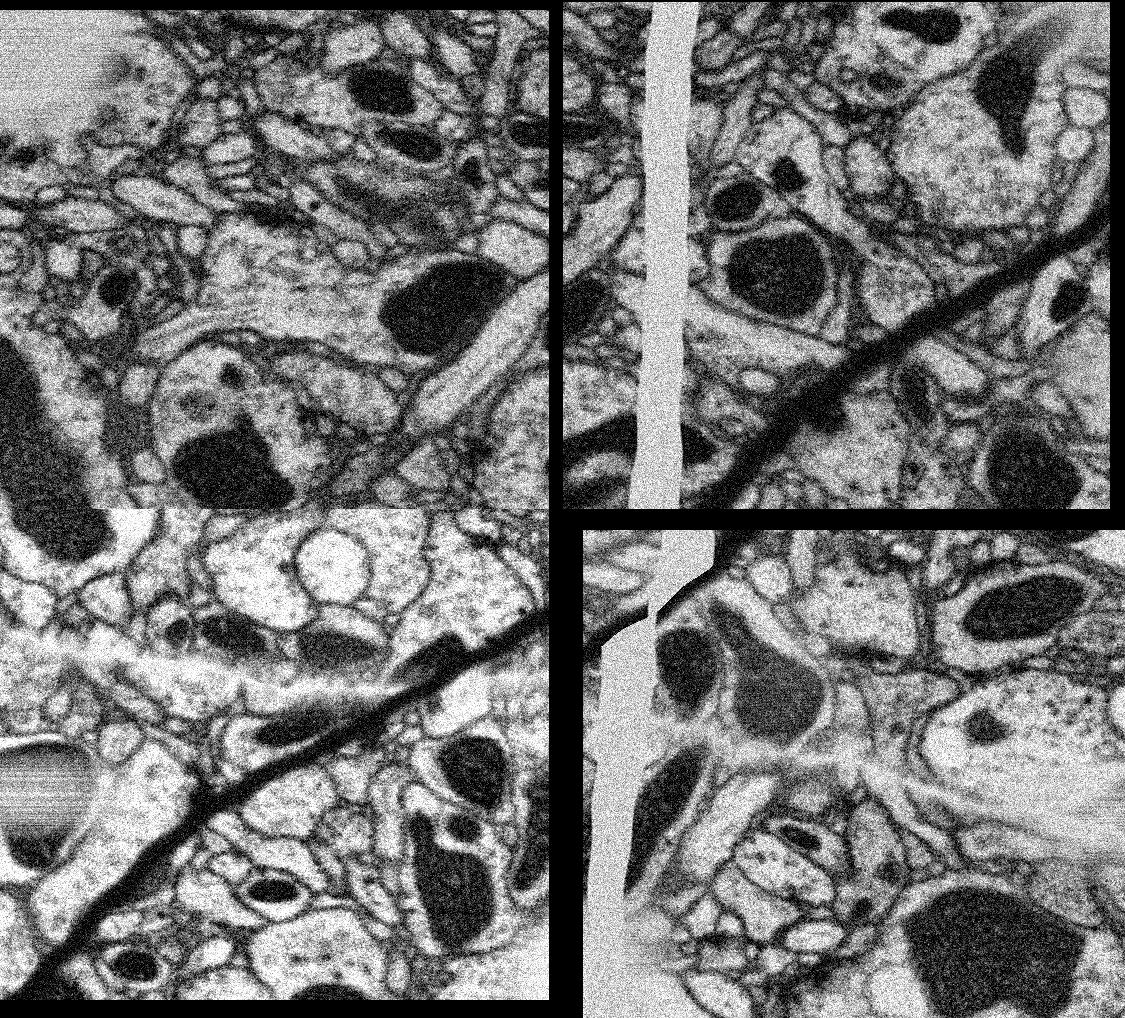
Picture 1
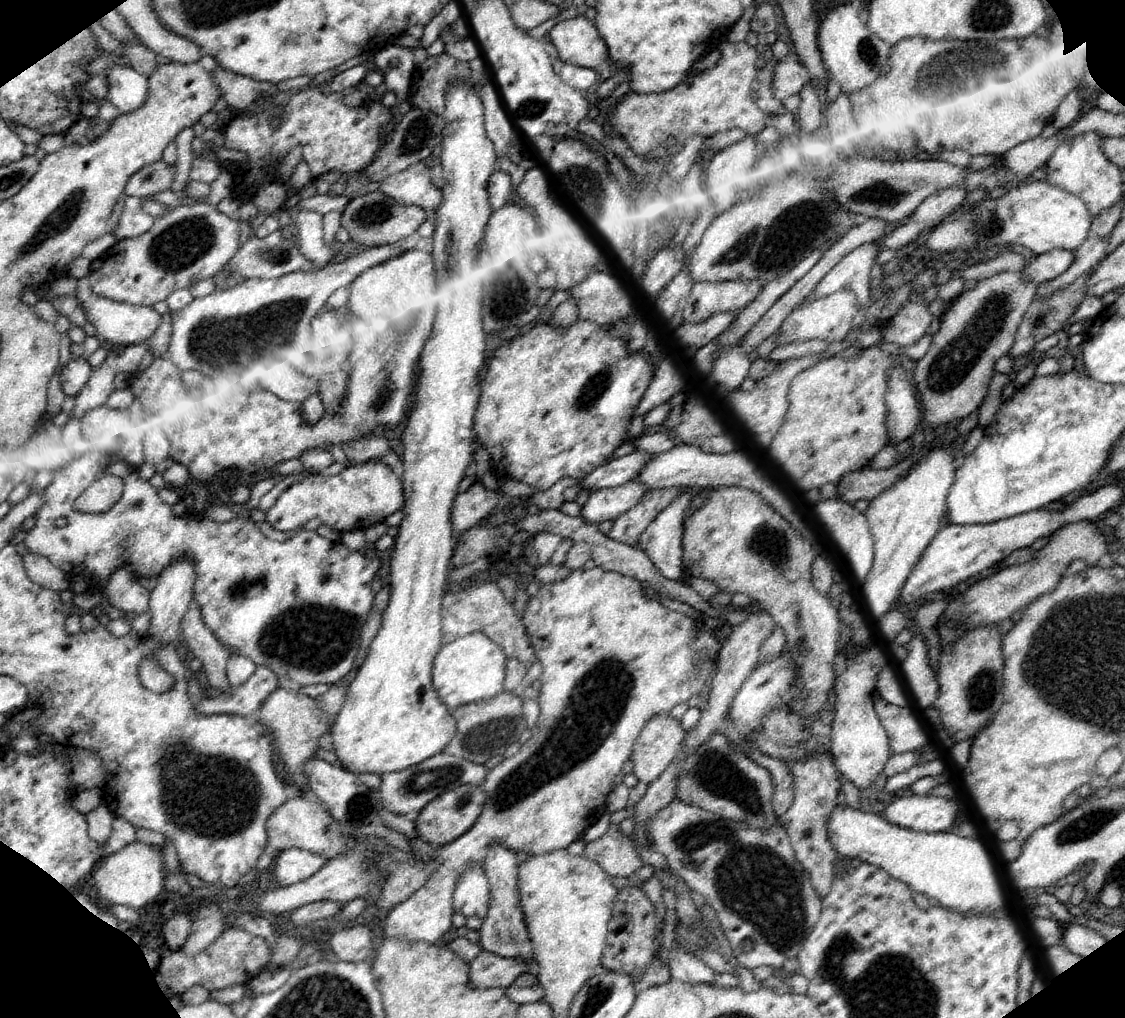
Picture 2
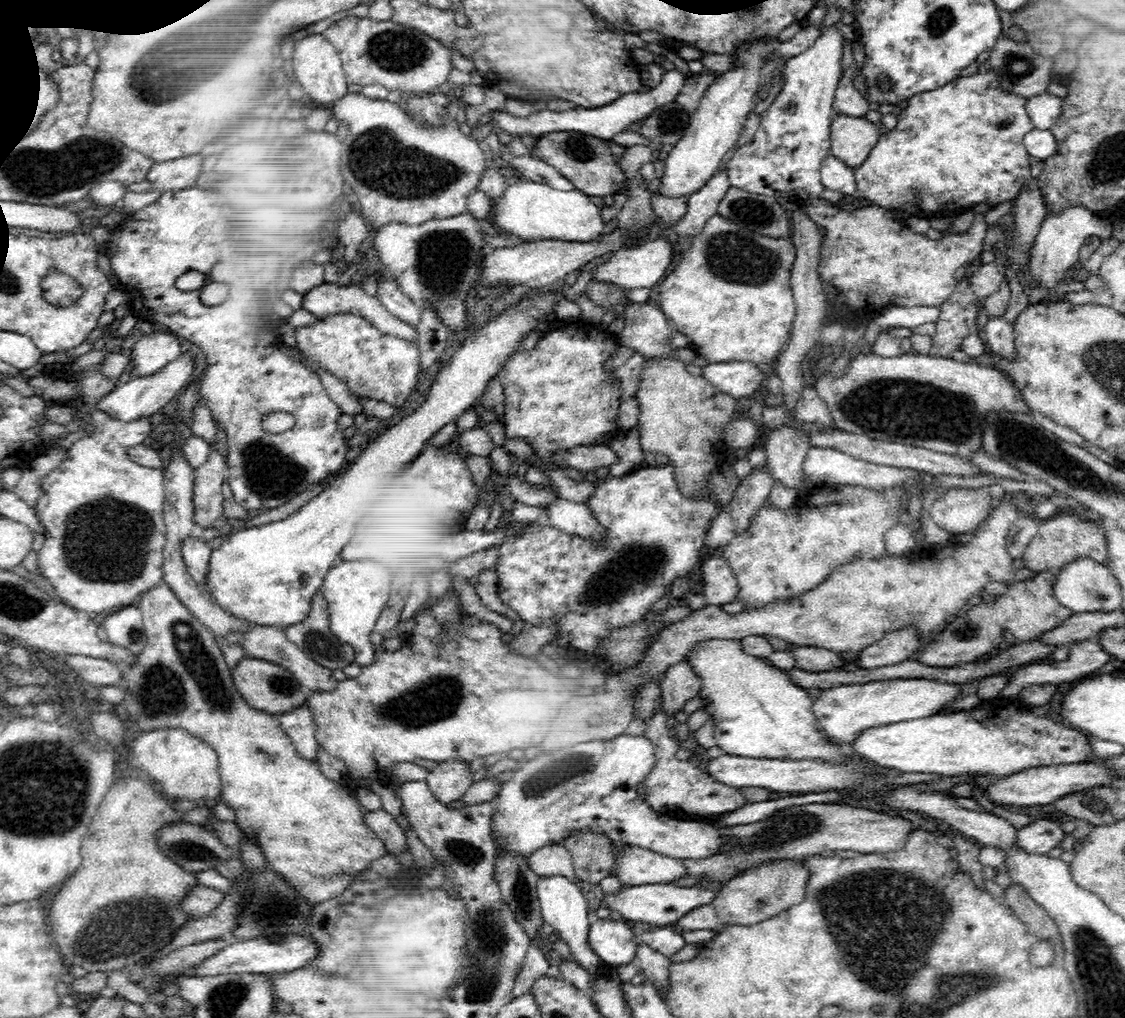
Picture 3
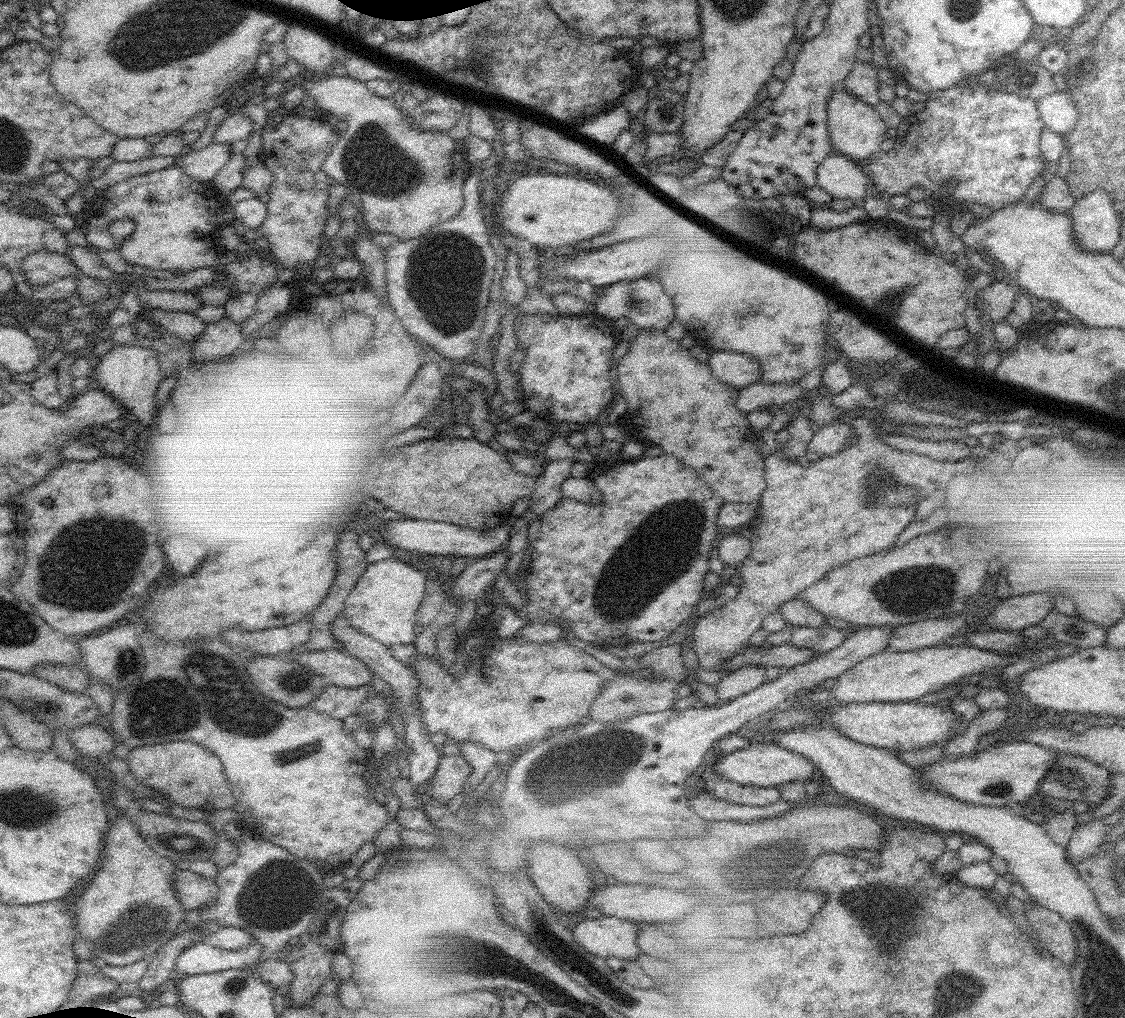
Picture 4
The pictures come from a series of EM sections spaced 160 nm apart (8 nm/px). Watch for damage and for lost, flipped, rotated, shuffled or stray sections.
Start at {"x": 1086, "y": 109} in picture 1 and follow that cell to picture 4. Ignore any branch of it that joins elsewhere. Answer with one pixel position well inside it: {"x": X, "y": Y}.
{"x": 1057, "y": 111}

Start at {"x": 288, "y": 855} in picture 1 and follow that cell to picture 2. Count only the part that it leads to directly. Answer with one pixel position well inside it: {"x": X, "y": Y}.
{"x": 487, "y": 971}

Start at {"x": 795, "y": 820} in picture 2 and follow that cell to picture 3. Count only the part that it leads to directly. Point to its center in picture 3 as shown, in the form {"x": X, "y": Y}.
{"x": 535, "y": 964}

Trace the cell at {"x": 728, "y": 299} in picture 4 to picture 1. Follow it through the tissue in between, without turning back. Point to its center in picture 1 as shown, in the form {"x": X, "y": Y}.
{"x": 787, "y": 276}

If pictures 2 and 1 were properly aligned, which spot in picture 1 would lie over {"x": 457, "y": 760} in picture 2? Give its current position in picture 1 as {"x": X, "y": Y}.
{"x": 282, "y": 644}

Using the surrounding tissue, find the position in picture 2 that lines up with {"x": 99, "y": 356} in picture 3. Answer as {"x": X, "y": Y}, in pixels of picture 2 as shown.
{"x": 88, "y": 650}

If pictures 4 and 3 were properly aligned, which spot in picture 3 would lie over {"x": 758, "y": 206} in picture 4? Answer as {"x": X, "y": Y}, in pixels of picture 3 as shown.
{"x": 761, "y": 200}

